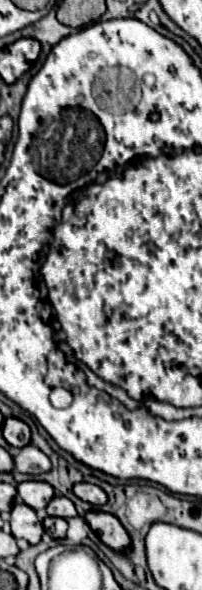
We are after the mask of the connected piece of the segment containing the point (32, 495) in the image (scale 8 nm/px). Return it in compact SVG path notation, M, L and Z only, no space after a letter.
M29 480L29 482L21 482L17 484L17 492L21 496L21 500L31 506L33 510L41 510L47 506L47 502L55 496L53 488L47 482L37 482L37 480Z

